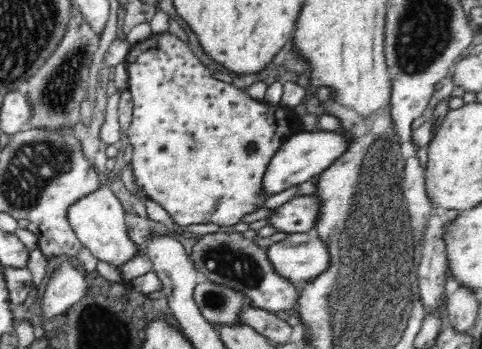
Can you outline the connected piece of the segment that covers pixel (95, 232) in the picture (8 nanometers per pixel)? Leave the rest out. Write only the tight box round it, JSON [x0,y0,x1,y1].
[67,187,138,266]

